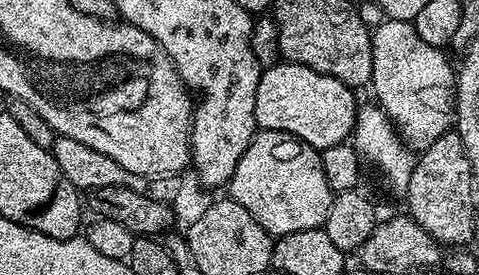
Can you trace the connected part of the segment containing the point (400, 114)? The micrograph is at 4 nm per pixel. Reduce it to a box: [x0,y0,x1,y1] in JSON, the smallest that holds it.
[371,20,455,151]

